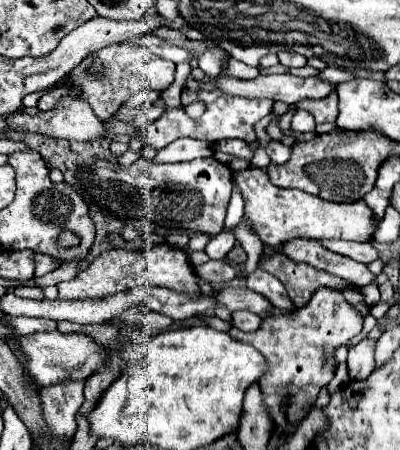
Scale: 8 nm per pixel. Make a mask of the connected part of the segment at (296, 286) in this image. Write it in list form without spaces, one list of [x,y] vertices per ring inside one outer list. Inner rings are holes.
[[[280,252],[272,254],[272,258],[264,262],[264,268],[284,284],[294,306],[304,306],[308,302],[308,298],[316,292],[318,286],[332,286],[332,288],[346,286],[346,282],[342,282],[342,278],[316,270],[308,264],[296,264]]]

